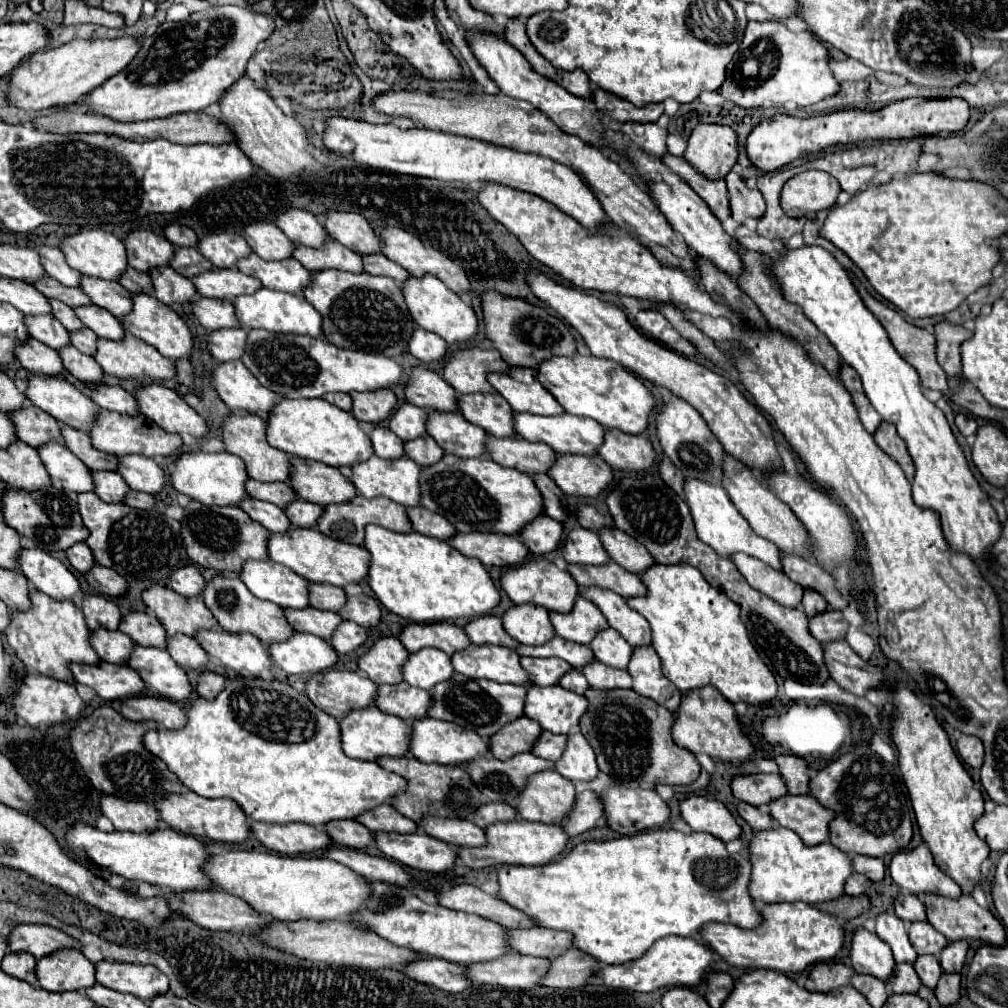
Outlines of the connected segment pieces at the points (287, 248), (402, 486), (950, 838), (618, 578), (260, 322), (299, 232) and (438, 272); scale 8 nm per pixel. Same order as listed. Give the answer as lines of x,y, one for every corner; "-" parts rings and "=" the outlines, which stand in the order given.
255,222
243,230
245,240
263,260
287,260
295,244
271,222
=
373,456
369,458
367,462
359,462
359,466
351,466
353,470
353,476
351,476
351,482
355,484
357,492
361,492
365,498
389,498
397,504
403,504
407,508
413,508
413,506
419,506
419,498
421,498
421,490
419,490
419,474
421,474
421,468
411,462
411,458
399,458
395,462
387,462
379,456
=
899,684
893,694
895,722
893,722
893,742
899,750
899,768
909,790
909,798
919,816
919,830
929,846
935,864
953,878
963,894
971,894
975,884
983,882
981,864
989,858
991,848
977,836
973,824
983,816
983,794
975,788
973,778
967,774
951,742
937,722
933,710
923,704
905,684
=
609,562
605,566
567,566
567,570
573,574
579,588
607,588
625,600
647,594
643,580
621,568
617,562
=
261,288
251,296
235,298
233,304
245,330
263,328
279,334
299,334
299,336
311,336
311,338
323,336
323,316
303,296
295,296
287,292
271,292
267,288
=
287,210
277,216
275,224
299,246
319,248
331,240
325,226
315,218
315,214
305,210
=
385,228
385,230
379,232
379,236
383,238
383,248
381,248
381,252
383,252
389,260
393,260
393,262
401,264
405,270
409,270
415,278
423,278
423,274
433,274
433,276
437,276
439,280
443,280
445,286
451,288
451,290
457,292
457,294
471,290
471,282
469,282
465,270
463,270
459,264
455,264
451,258
447,258
447,256
441,254
439,250
435,250
435,248
431,248
431,246
425,246
425,244
423,244
417,236
413,236
411,232
405,232
405,230
401,230
401,228

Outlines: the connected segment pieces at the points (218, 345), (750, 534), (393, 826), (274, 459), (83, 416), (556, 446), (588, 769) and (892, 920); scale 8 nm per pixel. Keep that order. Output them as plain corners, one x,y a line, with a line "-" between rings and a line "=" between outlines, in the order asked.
217,330
209,334
209,350
213,358
219,362
231,362
231,360
241,360
243,350
247,342
247,332
245,330
=
687,480
685,482
685,500
687,500
689,508
691,508
695,528
697,528
697,536
707,546
711,546
719,556
731,558
733,554
741,552
741,554
759,558
761,562
769,564
771,568
775,568
779,572
783,570
779,548
751,530
749,522
739,514
735,504
729,502
729,496
721,486
713,486
713,484
707,484
707,482
701,482
701,480
=
383,804
363,816
357,818
361,824
365,824
371,832
401,832
401,834
415,834
417,824
403,814
399,814
391,804
=
231,414
223,424
223,442
227,452
237,454
245,460
247,472
259,482
289,482
291,480
291,462
289,456
281,450
275,450
267,442
267,420
253,414
=
29,378
29,388
25,394
37,408
75,430
89,432
95,424
95,414
99,414
99,406
95,406
87,394
63,378
=
515,414
515,430
521,438
529,442
543,442
551,446
557,454
583,454
583,456
597,456
599,446
605,438
605,428
599,426
591,418
579,418
573,414
561,416
537,416
537,414
=
581,732
569,734
567,750
559,762
555,762
555,770
571,782
591,782
597,778
599,768
595,762
595,752
=
895,914
877,916
877,936
891,946
895,962
899,962
899,964
915,962
917,952
907,938
907,924
903,920
899,920

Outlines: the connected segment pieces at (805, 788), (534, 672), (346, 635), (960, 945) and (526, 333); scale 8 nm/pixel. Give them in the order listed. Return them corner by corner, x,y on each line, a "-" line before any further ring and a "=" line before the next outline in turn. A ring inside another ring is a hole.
777,756
775,762
781,768
781,776
789,788
789,794
809,794
809,764
799,756
=
521,658
521,666
531,674
537,686
555,686
563,674
569,674
573,666
559,658
=
345,620
333,634
331,638
331,646
339,652
339,654
349,654
353,650
357,650
359,646
363,646
367,642
369,634
363,626
=
959,940
959,942
949,942
947,948
941,952
939,956
939,962
941,962
941,968
951,974
951,972
961,972
963,966
965,966
965,960
967,960
967,952
969,952
969,944
965,940
=
483,292
483,316
485,316
485,334
497,346
503,360
511,366
539,370
543,360
553,356
573,356
577,354
577,342
569,332
569,326
545,312
539,306
533,306
519,298
501,296
499,292

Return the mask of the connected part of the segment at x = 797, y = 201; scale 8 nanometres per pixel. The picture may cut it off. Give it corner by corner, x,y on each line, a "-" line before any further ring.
807,170
785,182
781,190
781,206
787,216
801,218
807,212
833,208
841,192
839,182
821,170

